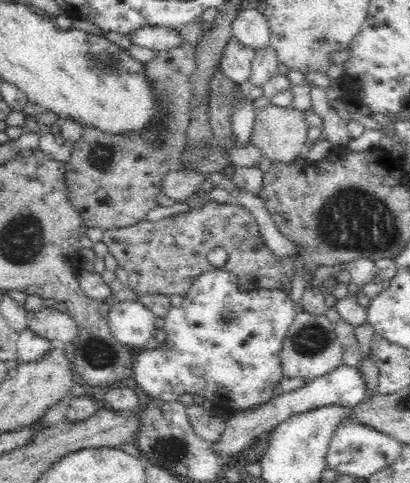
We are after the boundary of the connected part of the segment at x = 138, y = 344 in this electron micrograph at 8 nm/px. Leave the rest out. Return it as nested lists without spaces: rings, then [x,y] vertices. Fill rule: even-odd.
[[[140,301],[115,302],[108,314],[109,326],[116,341],[132,348],[141,350],[155,336],[155,315]]]

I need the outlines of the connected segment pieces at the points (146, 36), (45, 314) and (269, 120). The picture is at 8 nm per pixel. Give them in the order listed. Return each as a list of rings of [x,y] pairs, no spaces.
[[[146,25],[128,33],[131,44],[138,48],[164,51],[178,46],[182,41],[177,27]]]
[[[45,306],[38,311],[27,311],[27,328],[49,342],[59,340],[72,343],[79,332],[76,319],[68,313]]]
[[[270,104],[256,112],[250,141],[256,149],[262,151],[264,158],[268,158],[271,162],[292,164],[298,155],[306,151],[304,144],[306,144],[308,126],[302,111]]]

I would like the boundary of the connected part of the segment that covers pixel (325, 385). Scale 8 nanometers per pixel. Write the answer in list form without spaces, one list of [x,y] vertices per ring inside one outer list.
[[[340,364],[333,372],[326,374],[314,381],[308,382],[306,386],[290,392],[280,393],[273,396],[271,401],[261,404],[259,407],[247,411],[234,411],[226,417],[226,428],[220,436],[220,441],[210,443],[213,452],[222,455],[224,459],[237,458],[257,437],[260,437],[267,430],[276,428],[278,424],[288,420],[292,415],[297,415],[313,408],[328,405],[340,405],[347,409],[360,404],[366,398],[366,386],[360,370]]]

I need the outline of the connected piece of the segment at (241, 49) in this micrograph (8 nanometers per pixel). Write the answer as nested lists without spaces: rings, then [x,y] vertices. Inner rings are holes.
[[[232,37],[223,50],[218,66],[230,80],[244,84],[249,80],[254,52],[253,48],[243,45],[239,40]]]

